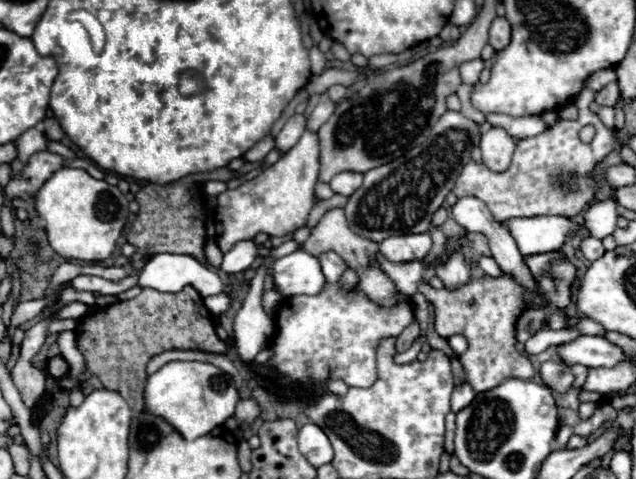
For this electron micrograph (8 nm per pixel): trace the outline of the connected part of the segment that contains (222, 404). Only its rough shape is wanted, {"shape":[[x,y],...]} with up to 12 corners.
{"shape":[[171,361],[147,377],[145,411],[187,441],[239,401],[211,363]]}

